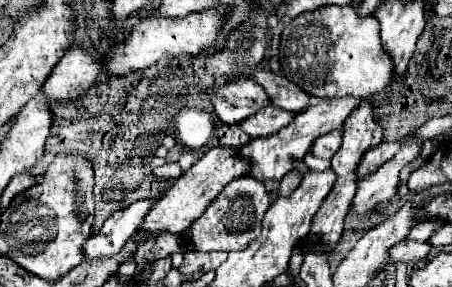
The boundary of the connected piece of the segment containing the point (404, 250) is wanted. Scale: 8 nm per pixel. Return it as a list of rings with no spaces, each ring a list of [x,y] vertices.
[[[401,242],[397,246],[391,248],[391,262],[397,262],[397,260],[403,260],[403,262],[417,262],[417,260],[425,260],[431,252],[431,244],[429,242]]]

